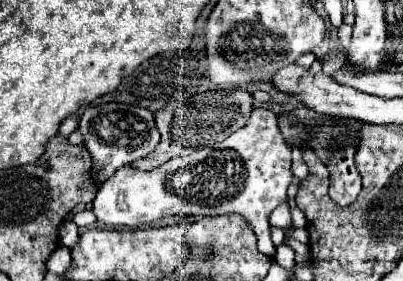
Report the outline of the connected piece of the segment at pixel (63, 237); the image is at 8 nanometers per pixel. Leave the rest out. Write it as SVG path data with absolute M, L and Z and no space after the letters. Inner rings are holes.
M65 220L60 227L60 241L66 247L72 247L78 241L78 227L72 220Z

